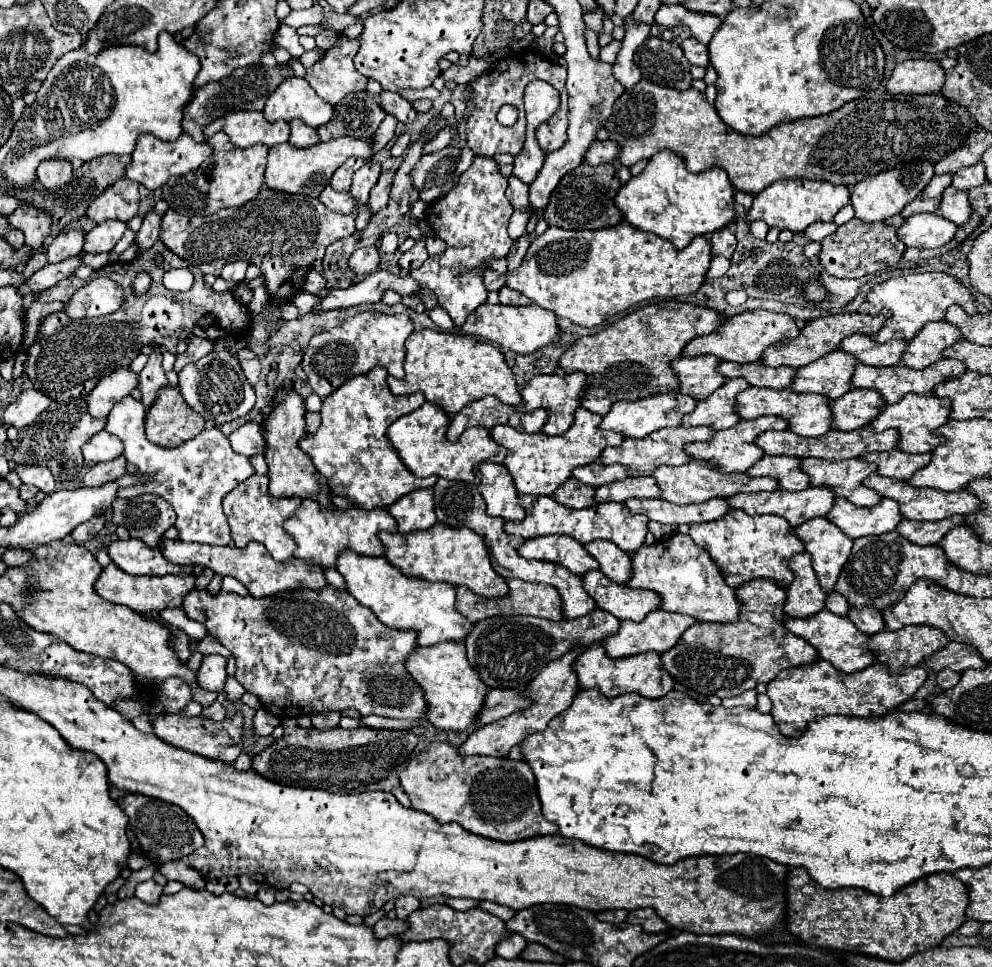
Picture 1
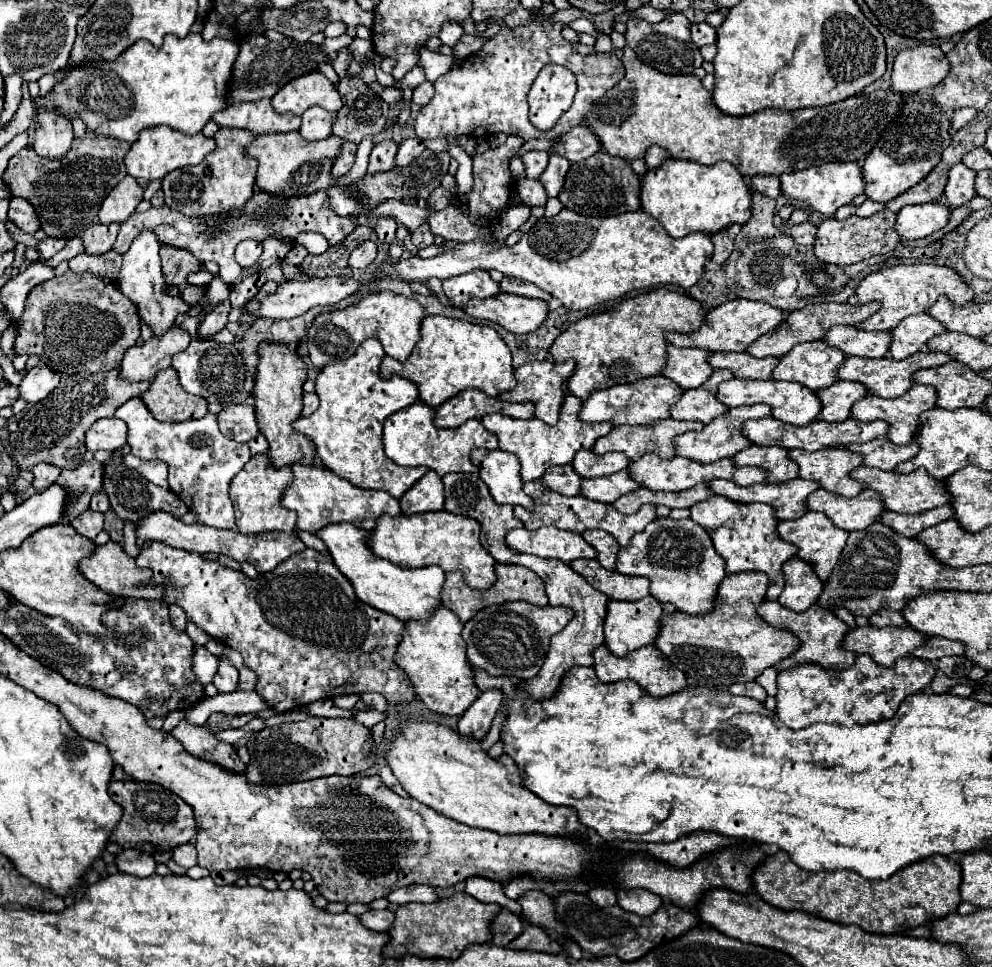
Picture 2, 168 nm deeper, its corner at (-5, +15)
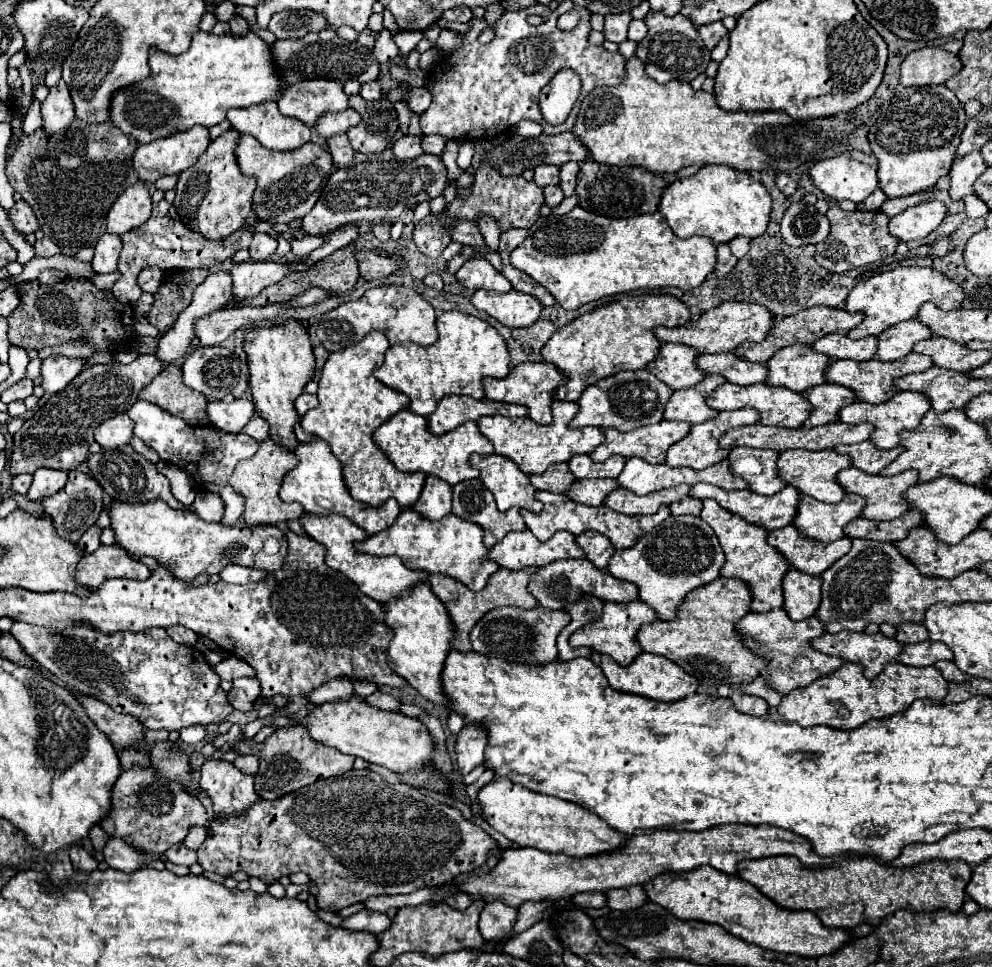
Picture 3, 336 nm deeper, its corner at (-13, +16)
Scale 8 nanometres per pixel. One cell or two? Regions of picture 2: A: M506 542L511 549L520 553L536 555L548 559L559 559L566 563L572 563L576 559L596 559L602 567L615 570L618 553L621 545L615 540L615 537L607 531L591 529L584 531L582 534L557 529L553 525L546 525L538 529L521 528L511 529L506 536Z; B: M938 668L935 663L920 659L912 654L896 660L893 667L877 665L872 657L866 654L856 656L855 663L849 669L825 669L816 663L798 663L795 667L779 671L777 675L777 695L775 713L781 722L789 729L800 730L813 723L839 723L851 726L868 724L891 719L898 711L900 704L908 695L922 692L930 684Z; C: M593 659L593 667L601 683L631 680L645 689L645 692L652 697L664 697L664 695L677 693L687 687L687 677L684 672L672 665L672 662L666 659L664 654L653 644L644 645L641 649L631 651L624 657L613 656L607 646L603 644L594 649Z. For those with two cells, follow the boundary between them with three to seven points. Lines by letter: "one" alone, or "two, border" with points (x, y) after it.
A: two, border (582, 534), (583, 538), (596, 551), (596, 558)
B: one
C: one

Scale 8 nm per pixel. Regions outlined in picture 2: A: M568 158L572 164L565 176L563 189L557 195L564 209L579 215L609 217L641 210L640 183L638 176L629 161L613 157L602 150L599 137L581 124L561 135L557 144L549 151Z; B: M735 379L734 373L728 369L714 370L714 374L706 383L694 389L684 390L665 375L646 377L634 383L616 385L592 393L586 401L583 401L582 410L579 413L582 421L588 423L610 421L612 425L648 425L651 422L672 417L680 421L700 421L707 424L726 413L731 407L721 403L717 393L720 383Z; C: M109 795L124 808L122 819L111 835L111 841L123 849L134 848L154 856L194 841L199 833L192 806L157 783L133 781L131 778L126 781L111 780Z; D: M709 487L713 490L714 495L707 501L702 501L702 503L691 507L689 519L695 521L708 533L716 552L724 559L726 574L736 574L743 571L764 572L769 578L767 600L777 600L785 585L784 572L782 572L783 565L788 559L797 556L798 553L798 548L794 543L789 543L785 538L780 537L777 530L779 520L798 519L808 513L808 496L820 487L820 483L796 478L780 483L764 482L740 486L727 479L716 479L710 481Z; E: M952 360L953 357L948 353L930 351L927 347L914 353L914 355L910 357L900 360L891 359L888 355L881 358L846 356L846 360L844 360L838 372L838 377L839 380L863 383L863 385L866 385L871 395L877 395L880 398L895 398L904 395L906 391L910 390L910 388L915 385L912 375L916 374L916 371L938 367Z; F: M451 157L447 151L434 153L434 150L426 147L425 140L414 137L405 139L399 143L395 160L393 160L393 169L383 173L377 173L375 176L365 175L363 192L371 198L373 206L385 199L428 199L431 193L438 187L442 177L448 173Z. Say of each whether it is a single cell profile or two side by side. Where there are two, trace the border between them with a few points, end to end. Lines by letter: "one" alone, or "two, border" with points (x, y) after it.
A: two, border (601, 150), (587, 157), (573, 163)
B: two, border (685, 390), (680, 399), (671, 408), (670, 416)
C: one
D: two, border (714, 494), (722, 494), (739, 502), (765, 502), (775, 509), (779, 519)
E: one
F: two, border (427, 148), (409, 164), (393, 168)

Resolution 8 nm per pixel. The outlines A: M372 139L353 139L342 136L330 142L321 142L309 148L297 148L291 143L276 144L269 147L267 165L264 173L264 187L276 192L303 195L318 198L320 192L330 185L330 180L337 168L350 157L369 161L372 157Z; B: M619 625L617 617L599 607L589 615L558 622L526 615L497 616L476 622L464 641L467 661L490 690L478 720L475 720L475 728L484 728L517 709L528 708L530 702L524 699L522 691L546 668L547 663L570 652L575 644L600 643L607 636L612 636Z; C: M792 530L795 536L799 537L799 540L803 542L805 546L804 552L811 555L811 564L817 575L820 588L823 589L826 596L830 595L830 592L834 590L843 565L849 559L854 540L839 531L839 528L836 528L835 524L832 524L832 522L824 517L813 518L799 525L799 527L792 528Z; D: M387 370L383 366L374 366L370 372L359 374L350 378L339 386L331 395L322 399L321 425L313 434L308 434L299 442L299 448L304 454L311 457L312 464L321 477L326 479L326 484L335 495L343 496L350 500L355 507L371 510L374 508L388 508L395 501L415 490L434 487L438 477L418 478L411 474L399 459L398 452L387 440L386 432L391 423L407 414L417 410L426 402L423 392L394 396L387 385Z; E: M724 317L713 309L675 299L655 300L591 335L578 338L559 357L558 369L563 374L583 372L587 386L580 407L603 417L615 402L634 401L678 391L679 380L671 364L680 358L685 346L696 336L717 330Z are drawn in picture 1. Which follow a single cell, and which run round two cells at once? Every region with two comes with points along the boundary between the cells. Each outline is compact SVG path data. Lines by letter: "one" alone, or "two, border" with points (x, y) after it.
A: one
B: two, border (490, 689), (492, 687), (504, 687), (521, 692)
C: one
D: one
E: one

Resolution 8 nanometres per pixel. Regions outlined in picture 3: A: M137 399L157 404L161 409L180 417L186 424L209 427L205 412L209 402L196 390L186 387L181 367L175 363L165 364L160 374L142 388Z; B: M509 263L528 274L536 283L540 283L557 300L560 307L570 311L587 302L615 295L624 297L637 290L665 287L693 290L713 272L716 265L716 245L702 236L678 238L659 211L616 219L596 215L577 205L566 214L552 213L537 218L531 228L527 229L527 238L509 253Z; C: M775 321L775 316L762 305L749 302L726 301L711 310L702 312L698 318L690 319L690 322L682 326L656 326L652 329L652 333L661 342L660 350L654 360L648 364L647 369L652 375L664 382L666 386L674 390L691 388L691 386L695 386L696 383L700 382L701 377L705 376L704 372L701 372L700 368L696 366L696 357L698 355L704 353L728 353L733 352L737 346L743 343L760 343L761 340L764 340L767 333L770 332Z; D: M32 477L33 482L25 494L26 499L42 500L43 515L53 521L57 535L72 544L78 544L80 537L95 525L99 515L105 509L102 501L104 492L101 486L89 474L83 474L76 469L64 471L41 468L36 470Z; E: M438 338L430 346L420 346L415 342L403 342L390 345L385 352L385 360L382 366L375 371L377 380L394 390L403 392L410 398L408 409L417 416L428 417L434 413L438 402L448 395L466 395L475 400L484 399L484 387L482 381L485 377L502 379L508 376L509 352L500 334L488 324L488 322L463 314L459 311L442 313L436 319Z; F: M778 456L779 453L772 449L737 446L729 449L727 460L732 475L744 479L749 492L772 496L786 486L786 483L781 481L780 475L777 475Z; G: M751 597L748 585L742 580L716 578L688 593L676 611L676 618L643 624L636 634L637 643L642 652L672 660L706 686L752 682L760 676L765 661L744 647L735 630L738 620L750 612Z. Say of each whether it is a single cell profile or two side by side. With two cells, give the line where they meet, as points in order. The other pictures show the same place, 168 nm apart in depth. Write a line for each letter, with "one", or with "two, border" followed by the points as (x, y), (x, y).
A: one
B: one
C: two, border (661, 343), (683, 343), (691, 347), (698, 354)
D: two, border (69, 471), (61, 489), (41, 499)
E: one
F: one
G: one

